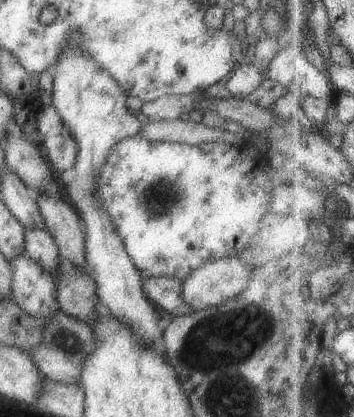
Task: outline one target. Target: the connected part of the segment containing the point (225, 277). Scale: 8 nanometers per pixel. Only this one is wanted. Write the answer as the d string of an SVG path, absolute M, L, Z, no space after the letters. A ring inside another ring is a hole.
M240 257L205 262L182 281L184 300L196 311L224 304L245 291L253 270Z

